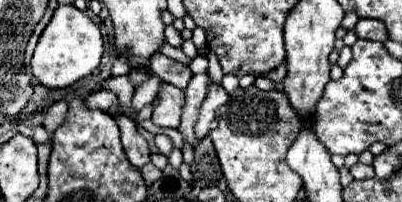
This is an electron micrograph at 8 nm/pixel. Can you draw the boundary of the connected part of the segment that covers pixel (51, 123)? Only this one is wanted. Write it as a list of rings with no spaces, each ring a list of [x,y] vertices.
[[[57,101],[49,107],[45,119],[43,119],[43,127],[47,129],[47,133],[53,133],[65,119],[67,115],[67,101]]]

